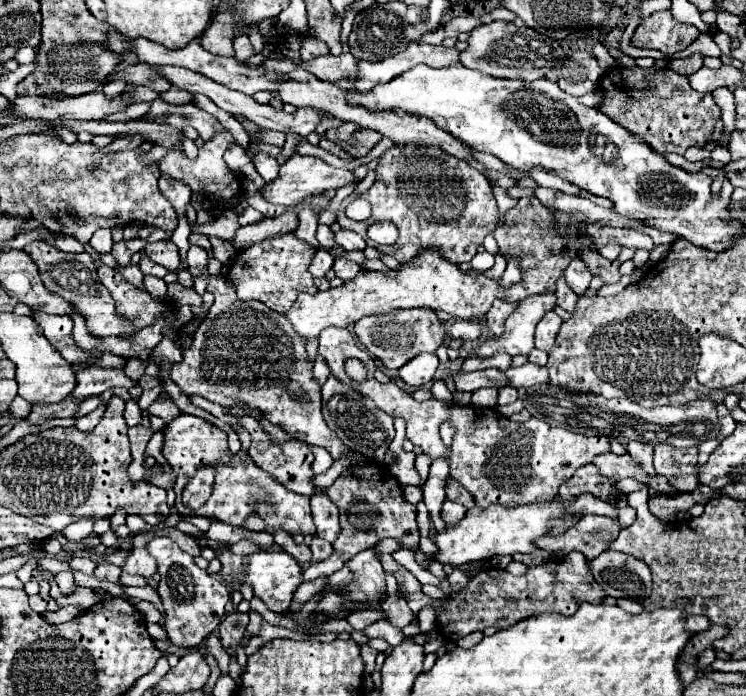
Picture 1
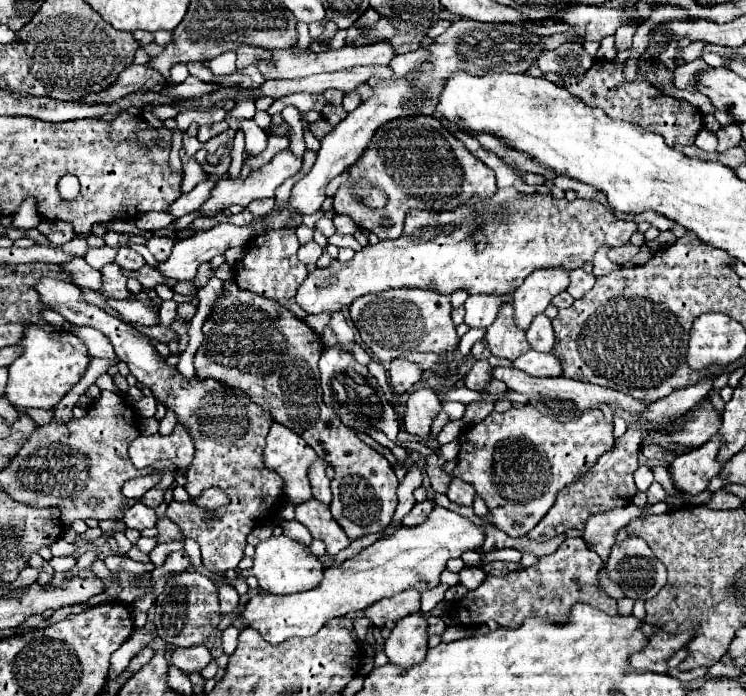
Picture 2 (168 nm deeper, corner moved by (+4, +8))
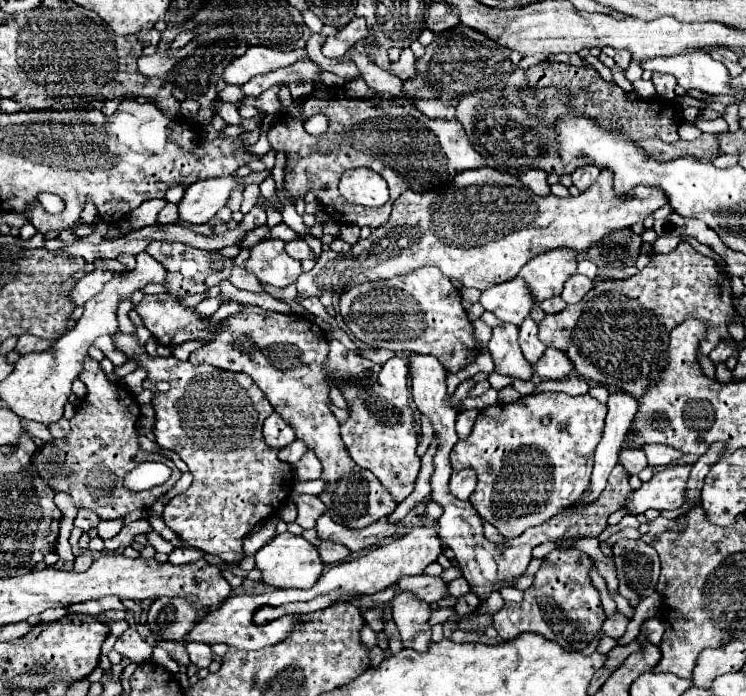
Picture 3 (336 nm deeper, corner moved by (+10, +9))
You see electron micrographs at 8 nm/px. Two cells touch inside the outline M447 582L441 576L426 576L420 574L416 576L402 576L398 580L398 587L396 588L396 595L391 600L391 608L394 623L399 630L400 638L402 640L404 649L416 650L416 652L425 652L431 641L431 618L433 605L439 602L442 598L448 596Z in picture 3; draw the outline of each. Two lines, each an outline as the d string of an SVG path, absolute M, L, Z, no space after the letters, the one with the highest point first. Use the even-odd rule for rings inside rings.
M426 574L402 576L398 580L396 595L409 591L418 596L419 599L434 605L448 596L447 585L447 582L441 576L426 576Z
M409 591L392 598L392 619L397 625L404 649L425 652L431 641L431 618L433 604L427 603Z

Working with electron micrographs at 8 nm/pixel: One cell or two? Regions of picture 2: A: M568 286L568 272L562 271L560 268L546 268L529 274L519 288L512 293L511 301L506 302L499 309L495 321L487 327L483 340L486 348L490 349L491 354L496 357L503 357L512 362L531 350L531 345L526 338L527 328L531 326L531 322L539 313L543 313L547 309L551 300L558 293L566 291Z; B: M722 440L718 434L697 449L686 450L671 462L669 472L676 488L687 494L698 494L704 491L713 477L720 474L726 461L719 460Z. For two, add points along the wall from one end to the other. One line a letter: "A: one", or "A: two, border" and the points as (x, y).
A: two, border (511, 301), (513, 309), (512, 322), (525, 332)
B: one

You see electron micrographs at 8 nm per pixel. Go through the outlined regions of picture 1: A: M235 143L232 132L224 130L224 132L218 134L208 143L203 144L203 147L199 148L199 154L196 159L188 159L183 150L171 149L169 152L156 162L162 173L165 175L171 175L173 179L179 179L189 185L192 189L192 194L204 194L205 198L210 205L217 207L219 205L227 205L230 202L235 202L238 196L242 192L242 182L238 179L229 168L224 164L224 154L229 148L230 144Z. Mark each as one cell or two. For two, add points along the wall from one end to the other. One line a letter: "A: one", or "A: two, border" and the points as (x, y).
A: one

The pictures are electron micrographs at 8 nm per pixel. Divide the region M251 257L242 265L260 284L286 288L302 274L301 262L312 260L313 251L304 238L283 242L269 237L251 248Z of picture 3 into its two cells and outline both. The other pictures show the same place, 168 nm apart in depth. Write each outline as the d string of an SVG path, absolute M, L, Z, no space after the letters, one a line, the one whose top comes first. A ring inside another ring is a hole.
M297 237L296 240L285 243L286 254L289 254L291 258L298 260L301 263L303 260L312 260L313 251L311 251L310 246L307 245L304 238Z
M269 237L251 248L251 257L242 265L260 284L286 288L302 274L298 260L286 254L285 242Z

